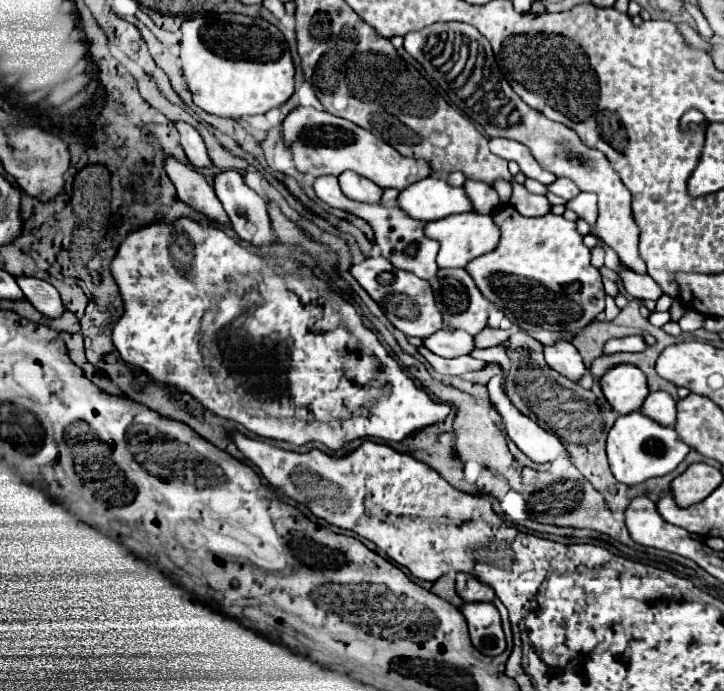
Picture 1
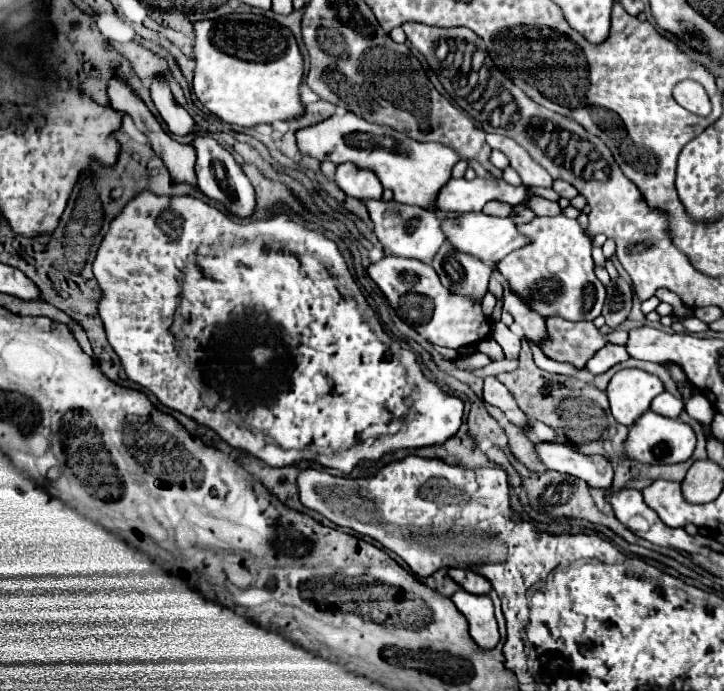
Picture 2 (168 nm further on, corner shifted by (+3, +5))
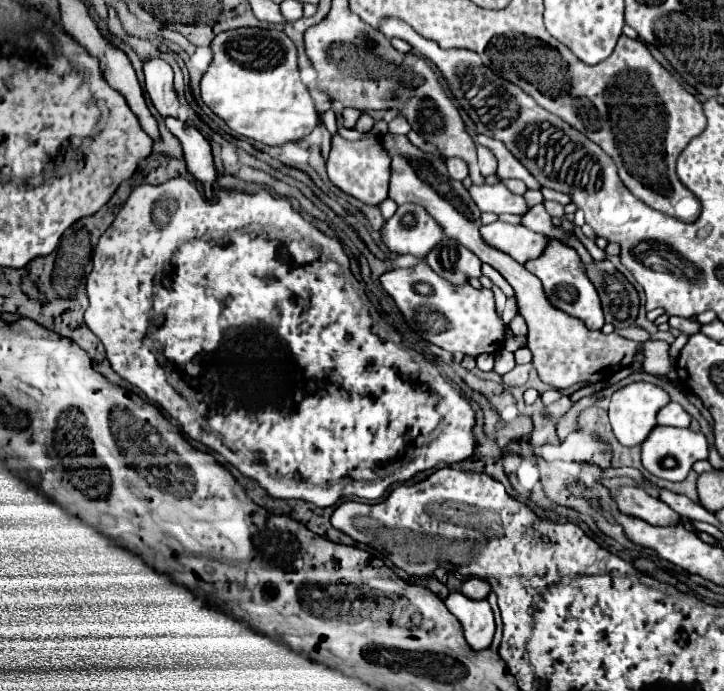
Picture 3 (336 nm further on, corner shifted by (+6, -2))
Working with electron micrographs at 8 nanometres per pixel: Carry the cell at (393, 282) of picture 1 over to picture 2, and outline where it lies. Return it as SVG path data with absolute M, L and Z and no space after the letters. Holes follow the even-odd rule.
M385 256L381 262L369 266L369 276L377 282L377 286L387 296L389 304L395 312L405 320L411 328L415 328L423 338L433 342L435 346L461 348L479 344L481 340L491 336L491 322L481 310L481 302L469 296L459 296L449 292L433 266L415 260L415 258L399 258Z

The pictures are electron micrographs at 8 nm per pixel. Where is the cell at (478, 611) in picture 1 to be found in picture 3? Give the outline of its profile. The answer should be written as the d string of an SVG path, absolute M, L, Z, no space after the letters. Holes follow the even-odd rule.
M450 591L446 597L448 611L462 623L464 637L474 651L488 649L494 637L494 615L486 599L470 601L458 591Z

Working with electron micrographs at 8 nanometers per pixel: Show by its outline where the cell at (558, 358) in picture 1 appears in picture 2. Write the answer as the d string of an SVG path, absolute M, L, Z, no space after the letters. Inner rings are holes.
M507 282L503 284L503 288L505 288L505 294L503 294L505 306L503 306L503 308L513 314L515 322L521 324L521 328L523 328L523 332L525 332L525 336L527 336L529 340L533 340L535 344L541 344L541 338L545 338L545 318L539 316L533 308L529 308L527 302L521 300L521 298L509 288Z

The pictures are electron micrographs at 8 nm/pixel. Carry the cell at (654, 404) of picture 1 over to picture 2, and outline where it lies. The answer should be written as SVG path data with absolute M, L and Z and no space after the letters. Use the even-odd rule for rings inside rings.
M661 392L653 400L651 410L657 412L657 414L661 414L661 416L667 416L667 418L679 418L679 414L683 412L683 400L671 396L669 392Z

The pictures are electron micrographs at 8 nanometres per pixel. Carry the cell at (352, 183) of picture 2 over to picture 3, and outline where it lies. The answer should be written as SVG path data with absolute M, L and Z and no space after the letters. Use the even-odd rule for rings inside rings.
M324 113L324 123L332 135L332 151L328 157L328 177L330 181L344 193L360 199L366 205L378 205L388 197L388 181L390 181L390 157L382 153L378 147L378 139L362 139L362 141L346 141L338 135L334 113Z

